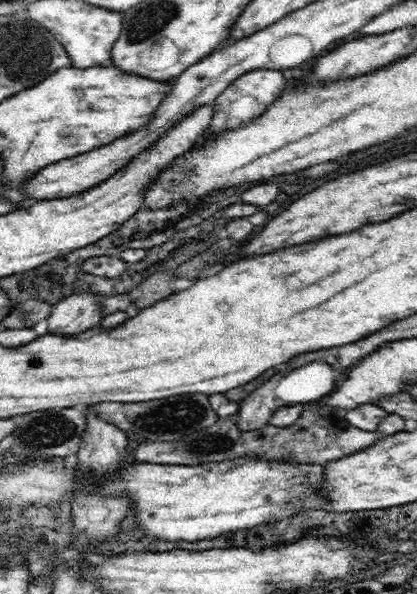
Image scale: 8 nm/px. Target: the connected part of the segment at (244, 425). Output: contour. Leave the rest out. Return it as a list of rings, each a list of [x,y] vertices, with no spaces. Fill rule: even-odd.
[[[279,371],[273,375],[267,383],[263,383],[259,389],[241,398],[239,411],[235,422],[241,431],[253,431],[261,429],[270,423],[270,419],[279,409],[279,399],[275,394],[275,388],[279,381],[287,375],[287,371]]]

